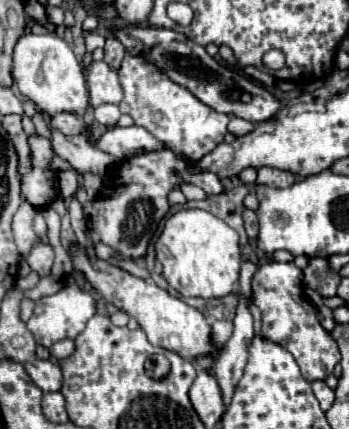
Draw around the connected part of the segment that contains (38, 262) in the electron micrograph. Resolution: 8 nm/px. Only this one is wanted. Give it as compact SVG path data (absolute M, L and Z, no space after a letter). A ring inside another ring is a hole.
M37 238L27 262L31 266L31 270L39 272L39 276L47 276L51 272L53 266L53 258L55 258L55 250L51 244L45 244L41 238Z

